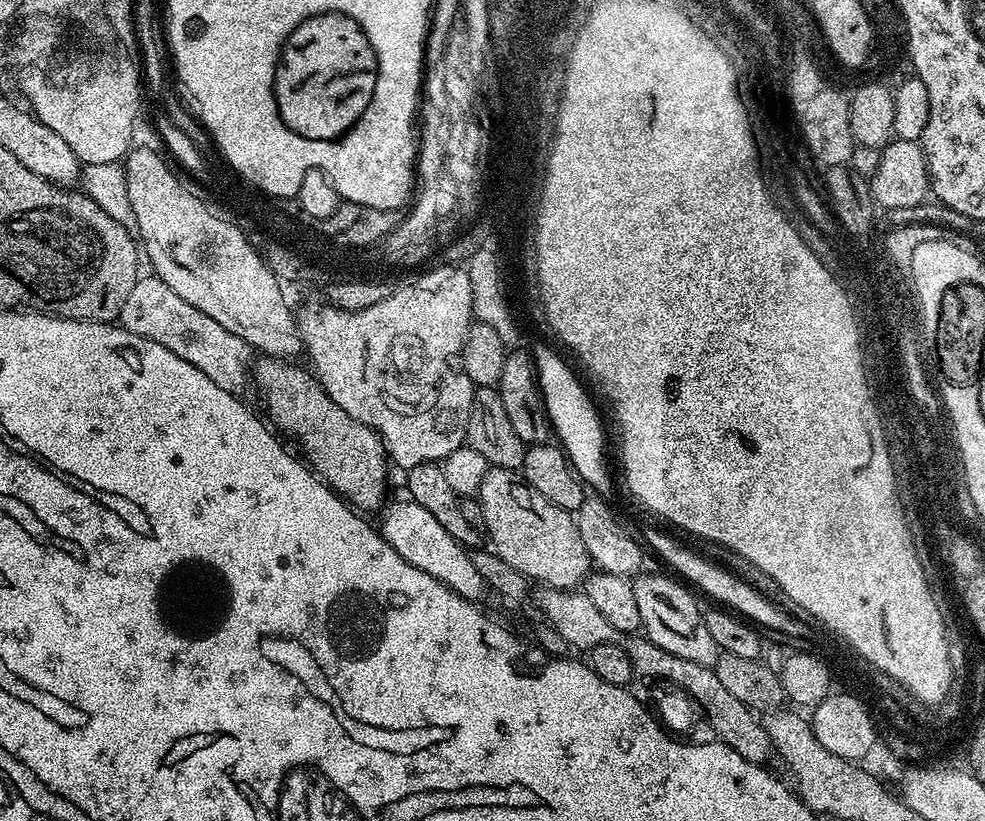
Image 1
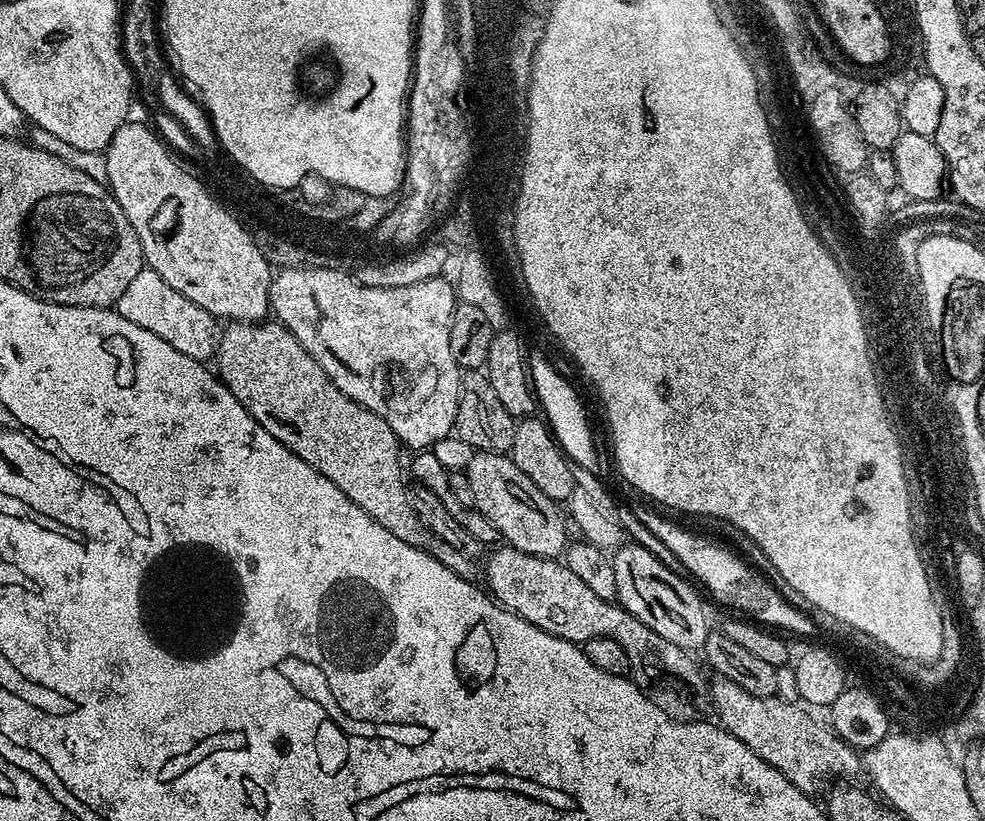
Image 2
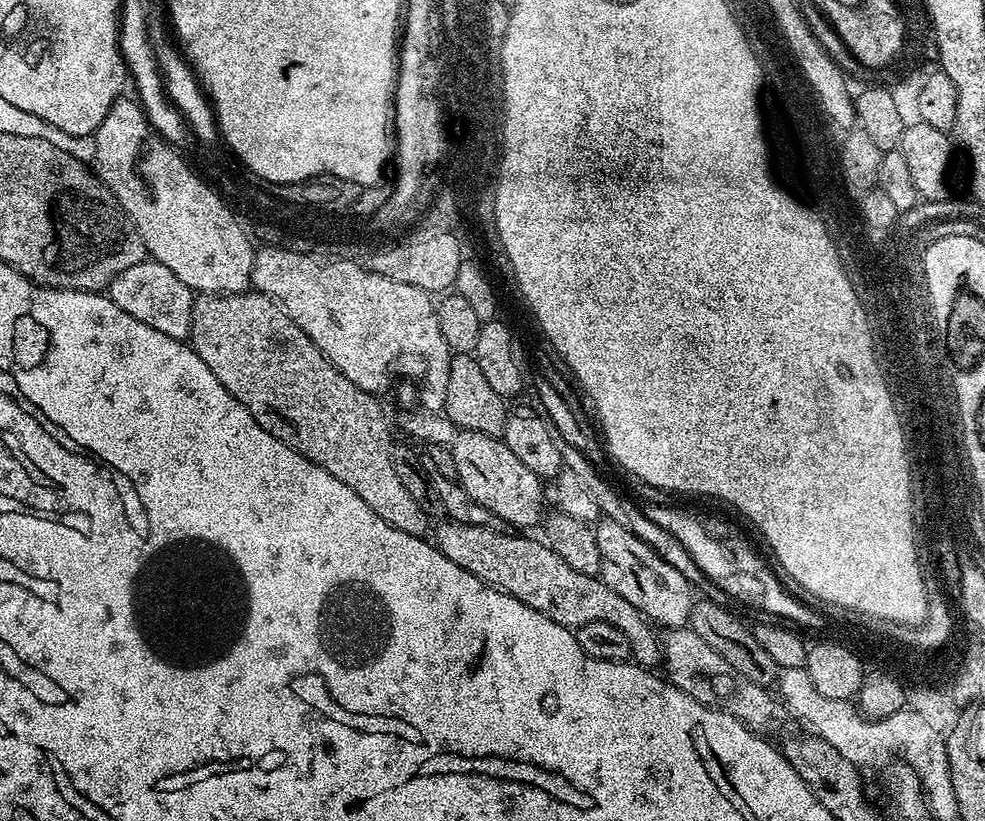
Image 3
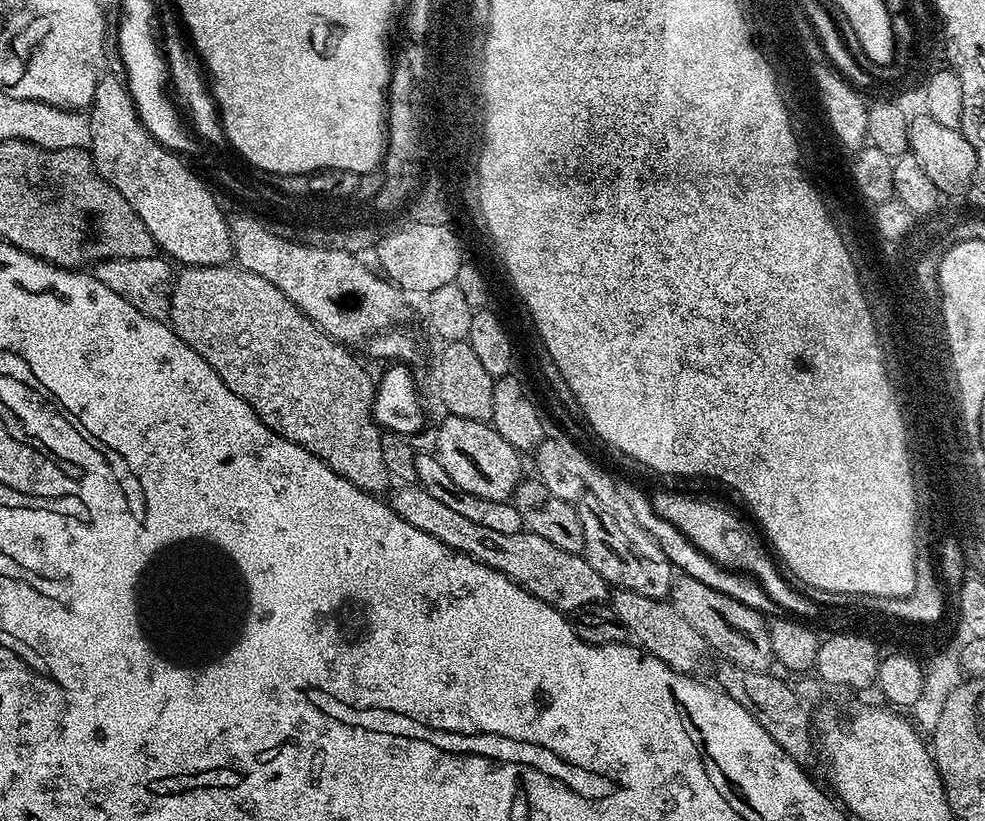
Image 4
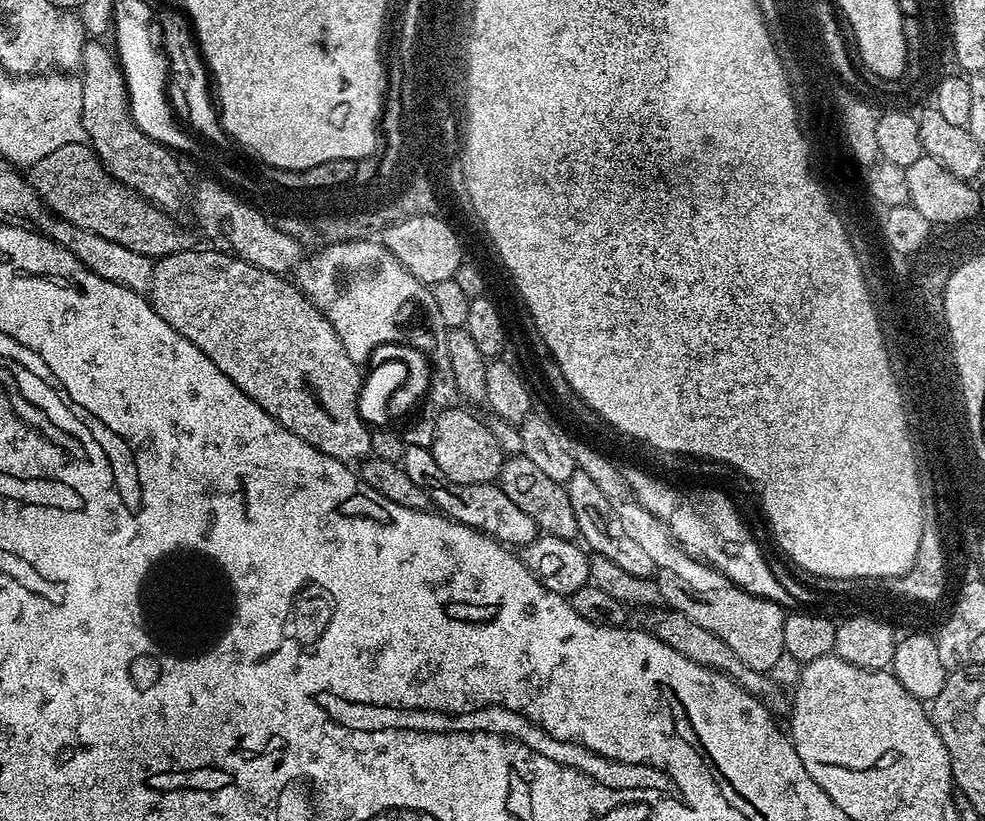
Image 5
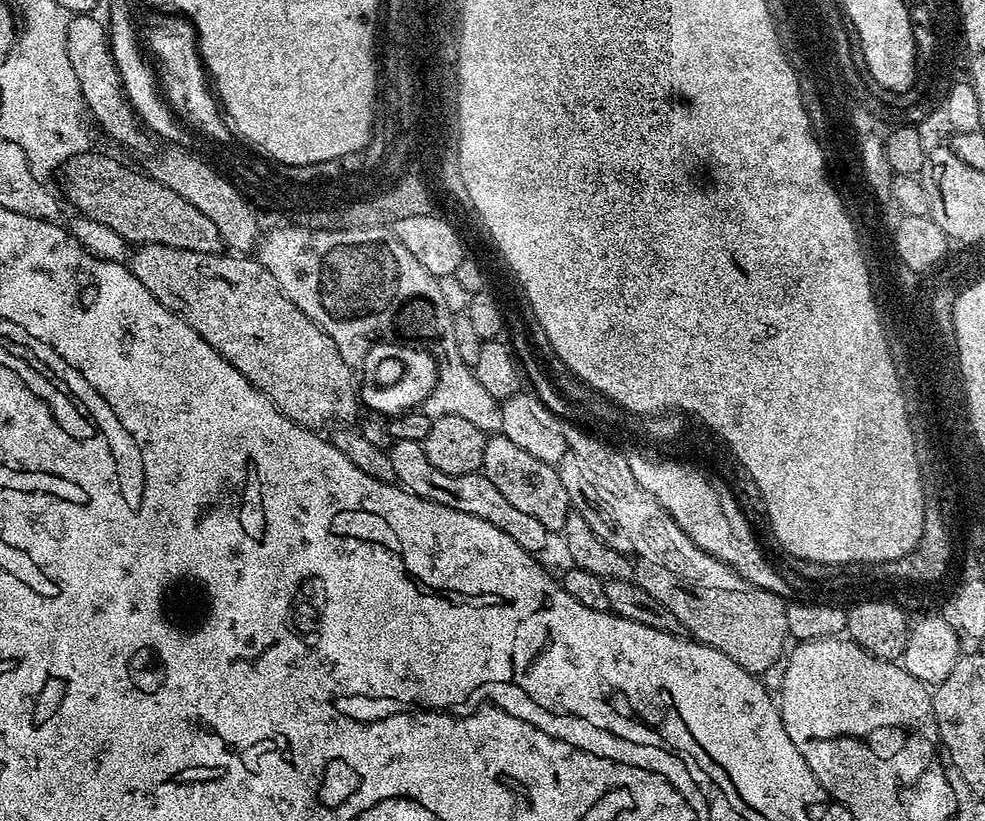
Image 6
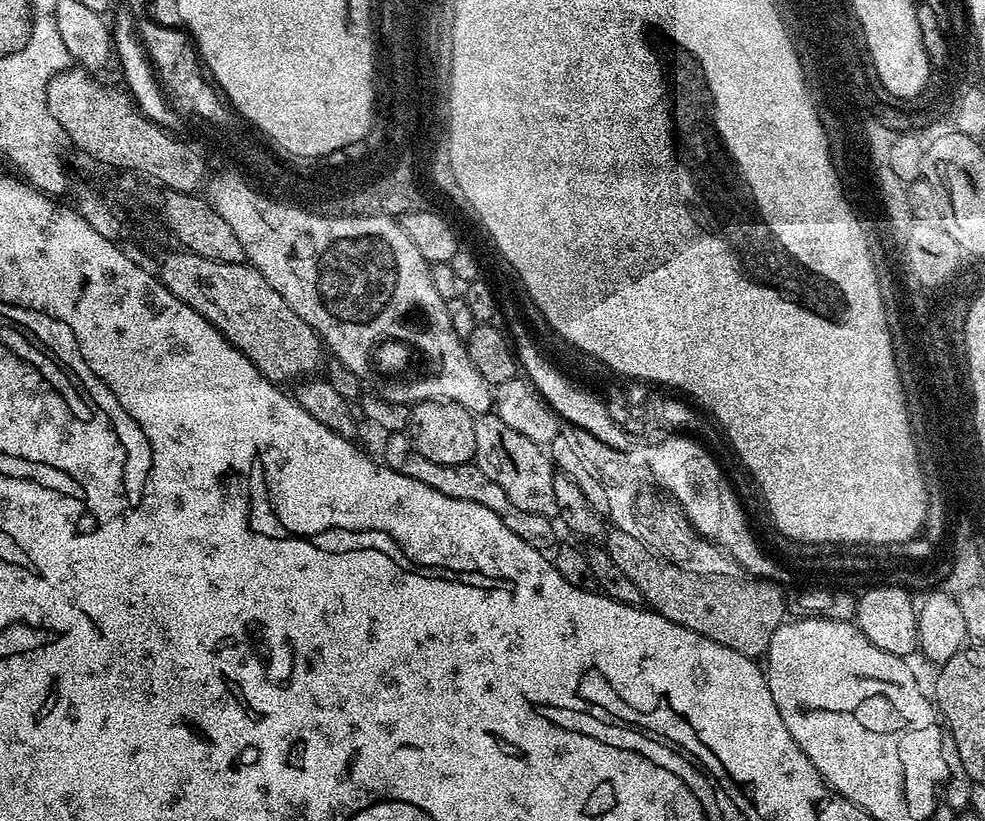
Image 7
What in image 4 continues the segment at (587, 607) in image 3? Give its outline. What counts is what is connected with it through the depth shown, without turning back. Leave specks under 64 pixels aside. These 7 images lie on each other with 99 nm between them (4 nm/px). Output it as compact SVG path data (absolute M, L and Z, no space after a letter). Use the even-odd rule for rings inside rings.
M412 484L398 489L396 493L393 491L393 496L390 496L392 509L403 520L410 522L410 526L418 526L418 530L426 530L426 534L438 538L438 542L450 546L456 552L506 574L515 584L552 608L557 608L559 612L574 614L588 604L598 604L609 599L609 584L581 553L558 550L554 542L546 542L546 538L538 538L538 534L527 530L518 534L501 534L499 530L489 530L479 522L470 522L470 518L446 506L446 502L438 502L438 498L434 498L434 494L425 488Z

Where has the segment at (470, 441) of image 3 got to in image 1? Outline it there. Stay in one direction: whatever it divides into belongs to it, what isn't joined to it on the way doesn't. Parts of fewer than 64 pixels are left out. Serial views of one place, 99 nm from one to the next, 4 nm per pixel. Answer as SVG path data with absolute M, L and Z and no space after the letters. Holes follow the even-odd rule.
M489 467L478 491L482 506L483 531L492 539L491 551L506 566L514 566L529 581L549 588L576 590L588 578L590 561L573 513L554 506L538 494L519 471Z

